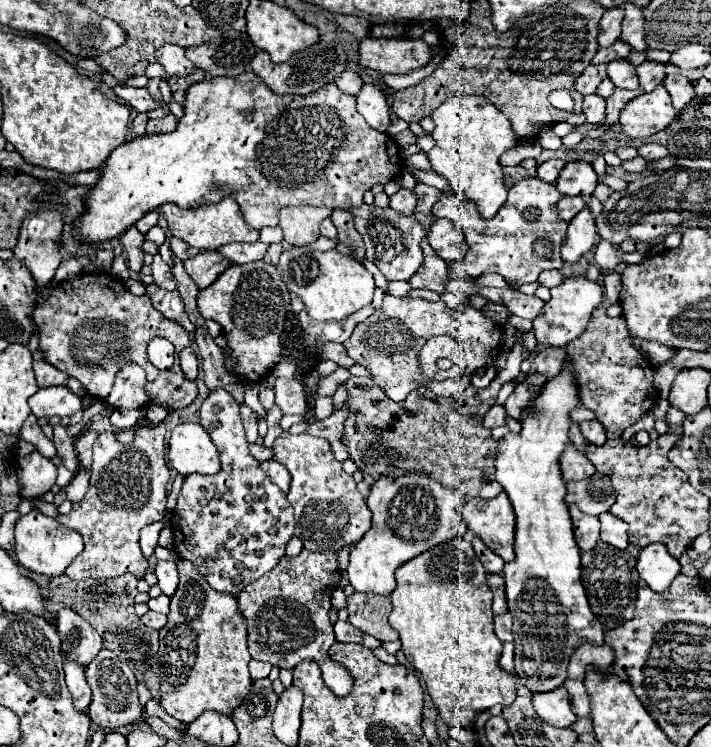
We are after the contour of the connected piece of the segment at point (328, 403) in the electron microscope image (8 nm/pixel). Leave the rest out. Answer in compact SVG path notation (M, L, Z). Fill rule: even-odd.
M320 396L320 398L316 398L316 404L314 404L314 416L316 416L318 420L328 418L332 412L334 412L332 396Z

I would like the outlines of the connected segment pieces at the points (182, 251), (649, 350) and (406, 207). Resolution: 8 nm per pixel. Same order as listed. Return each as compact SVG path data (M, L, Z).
M172 238L172 240L170 240L170 248L172 248L172 252L174 252L180 260L188 260L188 258L196 256L198 252L202 252L202 250L196 250L196 248L188 246L184 240L178 240L178 238Z
M634 338L634 342L636 342L638 348L642 348L644 356L648 356L652 360L652 364L664 364L676 354L676 350L672 350L668 346L662 346L658 342L640 342L636 338Z
M400 190L392 196L390 206L400 214L412 214L416 208L416 192L414 190Z

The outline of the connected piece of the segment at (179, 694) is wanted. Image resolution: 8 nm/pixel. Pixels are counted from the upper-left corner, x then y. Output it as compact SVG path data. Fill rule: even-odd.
M178 560L178 572L180 572L180 584L176 594L172 596L170 602L170 614L168 614L168 622L164 628L160 628L160 664L164 666L164 678L162 678L162 708L190 724L196 716L200 716L200 712L204 710L218 710L230 716L230 710L236 708L236 704L240 700L244 700L244 696L250 692L252 680L248 674L248 662L250 662L250 652L248 652L248 626L246 626L246 618L238 608L236 596L230 596L228 592L218 592L214 590L204 576L200 576L200 572L188 562L188 560Z

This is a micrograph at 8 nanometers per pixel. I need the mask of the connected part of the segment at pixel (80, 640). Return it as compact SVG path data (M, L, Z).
M72 608L56 612L56 628L62 640L62 652L80 664L88 664L102 650L102 636Z

